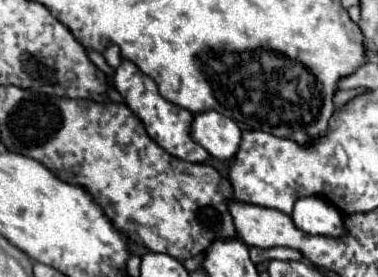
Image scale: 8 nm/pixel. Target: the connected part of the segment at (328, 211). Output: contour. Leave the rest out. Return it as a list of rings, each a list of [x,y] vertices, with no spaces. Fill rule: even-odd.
[[[308,196],[308,198],[298,200],[294,204],[292,220],[306,234],[320,234],[320,236],[346,236],[348,234],[342,212],[320,196]]]

